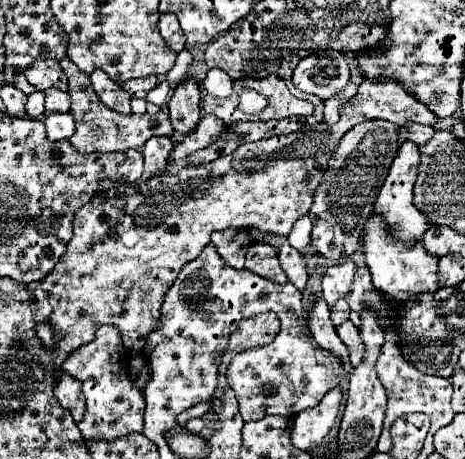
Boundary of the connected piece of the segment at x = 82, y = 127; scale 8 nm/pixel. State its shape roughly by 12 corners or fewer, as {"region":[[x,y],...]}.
{"region":[[67,56],[79,154],[141,148],[171,136],[165,112],[117,114]]}

